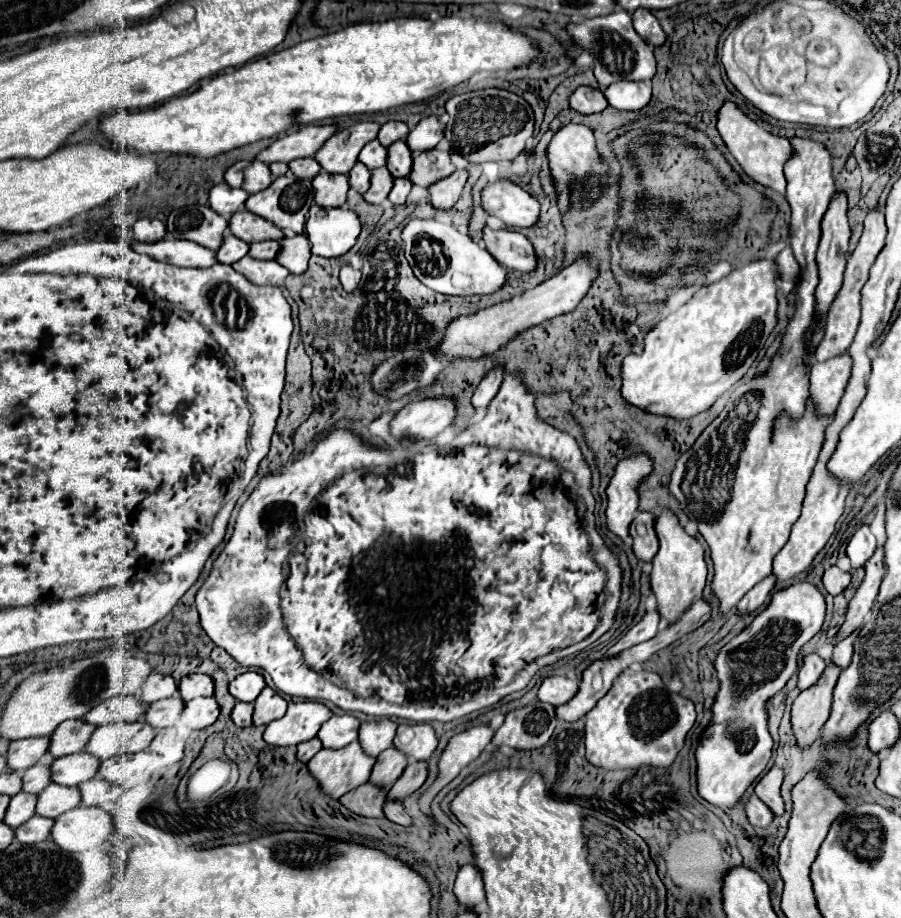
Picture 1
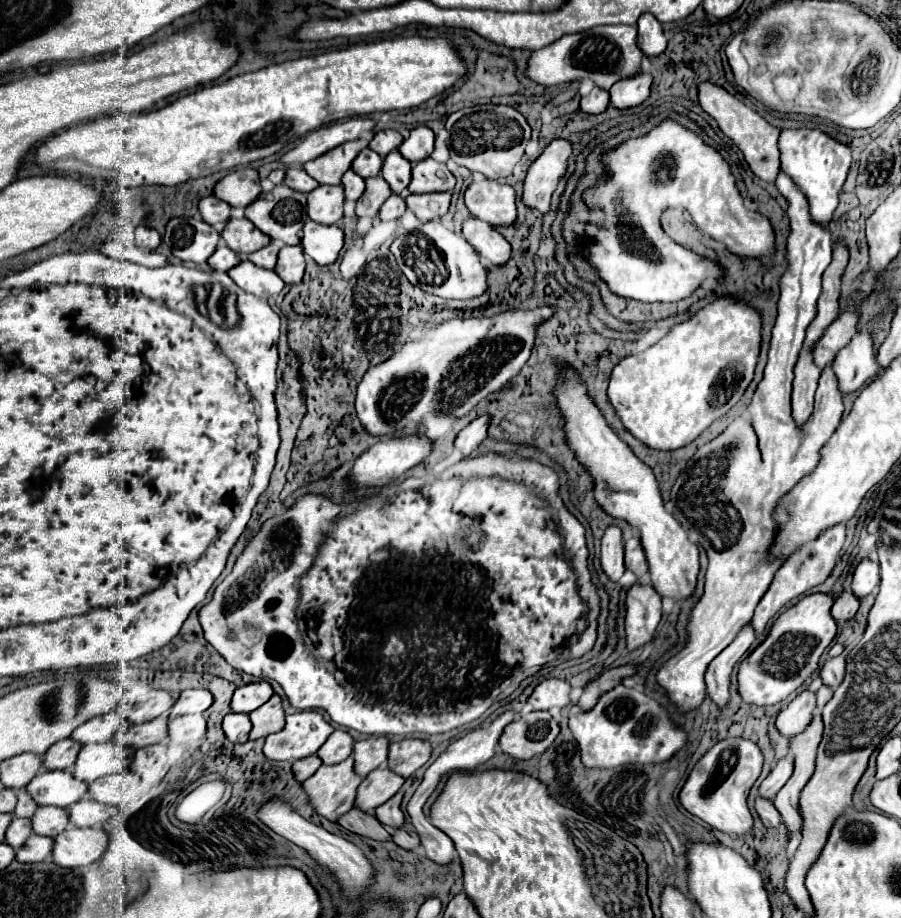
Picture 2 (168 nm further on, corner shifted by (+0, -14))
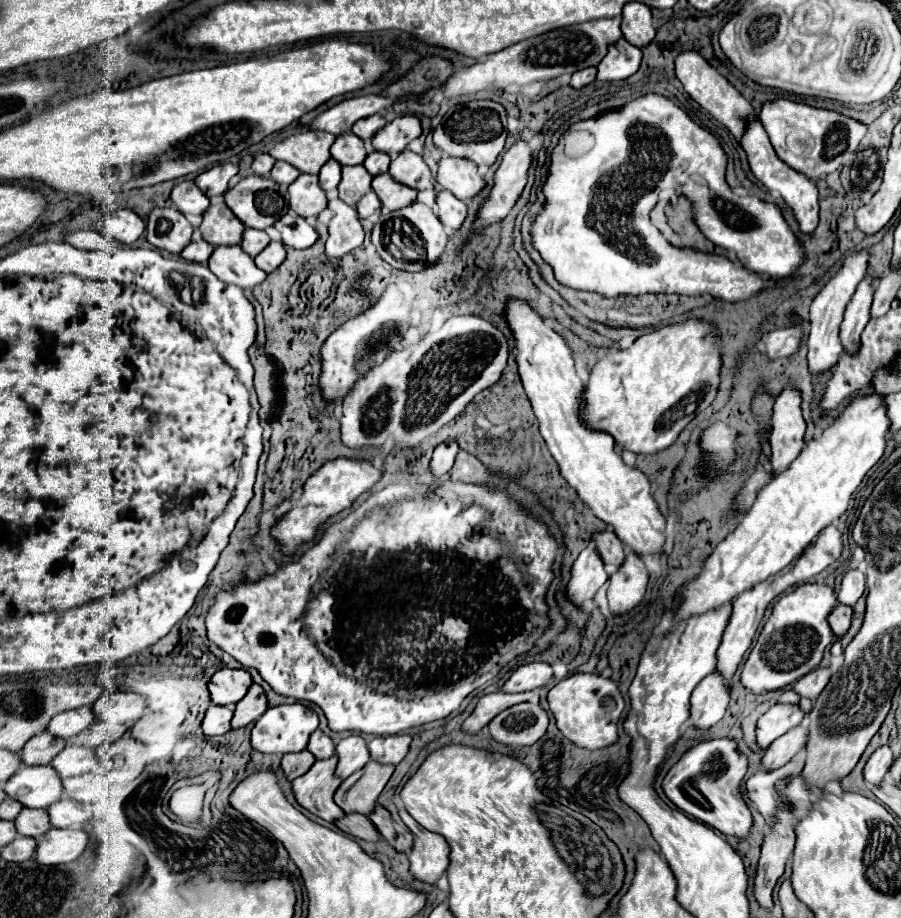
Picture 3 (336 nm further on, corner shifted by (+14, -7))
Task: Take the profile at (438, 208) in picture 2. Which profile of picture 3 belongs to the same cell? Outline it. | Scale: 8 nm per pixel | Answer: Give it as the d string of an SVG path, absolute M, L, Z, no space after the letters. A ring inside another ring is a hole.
M390 174L374 176L372 190L378 194L380 202L390 210L410 206L410 202L416 202L416 196L418 196L418 190L414 190L410 186L402 186L400 182L392 180Z

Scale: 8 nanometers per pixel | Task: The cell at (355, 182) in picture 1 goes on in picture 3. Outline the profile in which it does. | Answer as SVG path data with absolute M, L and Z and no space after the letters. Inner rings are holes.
M330 158L330 160L322 166L322 172L320 172L320 186L322 186L326 192L336 190L338 182L340 182L340 168L342 168L342 166L340 166L334 158Z

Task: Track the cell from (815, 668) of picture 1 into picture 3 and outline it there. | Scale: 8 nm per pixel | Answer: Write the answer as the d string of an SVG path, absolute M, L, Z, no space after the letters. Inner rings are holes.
M774 704L760 720L758 720L758 746L766 750L778 736L796 728L804 718L804 710L798 704Z

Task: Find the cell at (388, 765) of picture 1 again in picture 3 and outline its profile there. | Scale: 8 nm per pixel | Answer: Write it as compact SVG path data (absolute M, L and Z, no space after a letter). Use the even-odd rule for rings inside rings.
M368 762L362 770L348 776L340 788L334 794L334 802L348 814L348 812L360 812L370 814L374 810L374 804L384 790L386 782L390 780L394 772L394 766L382 766L378 762Z

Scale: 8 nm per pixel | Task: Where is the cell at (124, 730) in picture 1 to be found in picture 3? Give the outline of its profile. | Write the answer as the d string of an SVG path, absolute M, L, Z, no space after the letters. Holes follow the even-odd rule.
M66 744L66 748L52 760L52 766L62 778L78 776L90 772L98 764L94 748L82 748L76 744Z

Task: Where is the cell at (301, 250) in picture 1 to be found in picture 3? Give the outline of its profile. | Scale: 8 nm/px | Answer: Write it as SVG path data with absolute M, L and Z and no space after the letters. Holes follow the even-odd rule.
M272 240L272 242L254 258L256 266L262 268L262 270L268 272L268 274L274 272L284 260L286 260L286 248L284 248L282 242L276 242L276 240Z

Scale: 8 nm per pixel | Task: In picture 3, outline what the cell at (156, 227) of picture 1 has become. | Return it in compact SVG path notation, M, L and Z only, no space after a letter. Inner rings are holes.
M120 210L120 216L116 216L116 218L114 216L106 218L104 232L106 232L106 236L110 236L122 244L134 244L145 231L146 223L142 222L132 210Z

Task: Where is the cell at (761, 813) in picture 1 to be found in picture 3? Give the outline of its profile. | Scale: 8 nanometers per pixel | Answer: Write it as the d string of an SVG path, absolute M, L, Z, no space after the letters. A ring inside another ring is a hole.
M802 756L792 758L786 766L774 770L774 772L766 772L760 770L754 776L750 776L746 780L746 796L756 804L758 812L770 820L770 812L776 812L776 788L778 784L786 778L786 776L796 776L802 770Z

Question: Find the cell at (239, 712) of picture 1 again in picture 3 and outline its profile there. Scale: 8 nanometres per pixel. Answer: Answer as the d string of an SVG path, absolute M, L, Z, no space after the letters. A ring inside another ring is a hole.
M212 704L206 710L202 730L204 730L206 736L226 734L230 730L230 720L232 720L232 706L216 706L216 704Z

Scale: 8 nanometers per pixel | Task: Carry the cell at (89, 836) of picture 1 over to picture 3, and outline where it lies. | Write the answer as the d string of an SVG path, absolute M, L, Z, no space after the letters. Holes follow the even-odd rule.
M50 828L50 832L38 838L36 860L48 866L72 862L84 852L86 842L88 842L88 834L84 830Z

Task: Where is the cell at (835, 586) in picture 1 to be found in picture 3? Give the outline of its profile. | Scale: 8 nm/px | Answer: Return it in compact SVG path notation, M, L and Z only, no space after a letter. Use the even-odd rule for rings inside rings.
M836 604L834 612L830 612L828 616L828 624L836 636L842 636L850 628L850 618L852 618L852 608L844 604Z

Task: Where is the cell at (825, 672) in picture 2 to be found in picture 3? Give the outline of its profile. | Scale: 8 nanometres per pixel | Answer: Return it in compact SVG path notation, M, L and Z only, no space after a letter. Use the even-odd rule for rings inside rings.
M816 668L812 670L810 674L806 674L804 678L800 678L796 684L794 684L794 690L800 694L800 696L806 696L810 700L816 700L818 694L824 690L824 686L828 684L830 680L830 668Z

